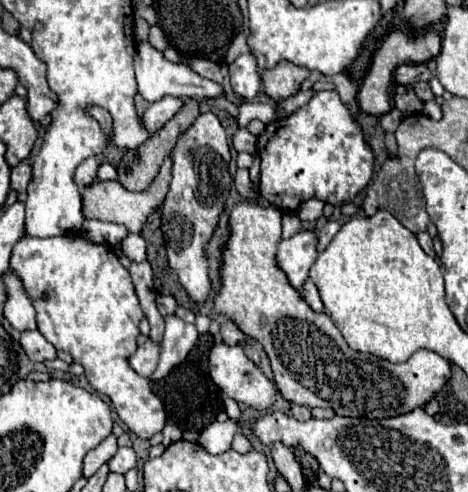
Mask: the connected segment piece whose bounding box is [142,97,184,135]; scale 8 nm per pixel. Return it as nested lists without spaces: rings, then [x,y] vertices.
[[[164,97],[156,103],[152,103],[144,115],[142,115],[142,125],[144,129],[148,129],[148,133],[152,135],[154,131],[158,131],[168,119],[172,119],[172,115],[182,107],[182,99],[176,99],[176,97]]]

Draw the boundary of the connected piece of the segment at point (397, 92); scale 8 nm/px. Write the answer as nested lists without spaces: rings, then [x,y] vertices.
[[[394,85],[392,101],[394,101],[394,107],[398,107],[404,115],[422,113],[422,101],[416,97],[410,85]]]

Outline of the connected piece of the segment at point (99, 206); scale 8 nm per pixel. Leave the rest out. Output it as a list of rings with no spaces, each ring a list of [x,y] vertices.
[[[166,159],[156,175],[156,179],[152,181],[152,185],[148,189],[144,189],[144,193],[132,193],[128,189],[124,189],[118,181],[102,181],[96,179],[92,185],[84,187],[82,191],[82,213],[86,219],[100,219],[100,221],[112,221],[112,223],[120,223],[126,225],[126,229],[130,233],[140,233],[142,225],[146,221],[146,217],[162,205],[164,195],[168,193],[168,183],[170,183],[170,169],[172,169],[172,161]]]

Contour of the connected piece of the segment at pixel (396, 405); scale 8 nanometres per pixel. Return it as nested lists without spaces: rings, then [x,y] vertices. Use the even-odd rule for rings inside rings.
[[[258,193],[254,201],[240,201],[234,205],[228,227],[230,237],[222,247],[222,267],[220,267],[220,281],[222,287],[212,299],[214,313],[228,317],[238,325],[238,329],[256,339],[264,351],[268,353],[274,381],[282,393],[282,397],[290,403],[306,405],[306,407],[330,407],[338,415],[344,417],[368,417],[368,419],[382,419],[394,417],[412,411],[414,407],[426,405],[436,391],[440,391],[446,381],[450,379],[450,363],[434,351],[420,349],[416,351],[406,363],[380,363],[374,355],[364,355],[352,351],[344,341],[342,333],[336,329],[332,319],[326,313],[314,313],[304,297],[290,287],[286,275],[276,265],[276,247],[280,243],[280,223],[282,213],[278,209],[262,207],[258,203]]]

